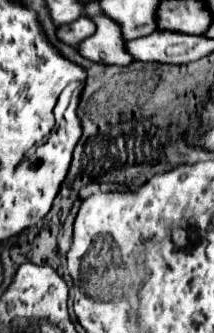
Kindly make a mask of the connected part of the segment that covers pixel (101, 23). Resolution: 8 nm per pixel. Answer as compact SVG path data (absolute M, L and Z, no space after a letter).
M94 16L92 22L96 24L96 32L78 46L78 52L96 64L128 66L132 62L132 56L124 50L120 26L106 16Z

